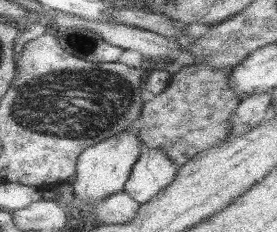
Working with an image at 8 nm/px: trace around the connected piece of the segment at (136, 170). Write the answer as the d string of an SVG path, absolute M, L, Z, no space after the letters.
M156 148L143 149L132 164L123 191L134 202L143 205L170 184L176 173L176 168L172 166L172 161L164 151Z

